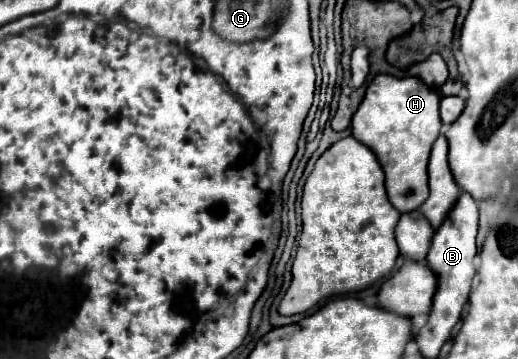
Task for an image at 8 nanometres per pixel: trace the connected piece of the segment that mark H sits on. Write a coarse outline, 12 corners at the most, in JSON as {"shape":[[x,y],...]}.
{"shape":[[375,76],[353,138],[377,156],[389,202],[415,212],[443,130],[441,96]]}

